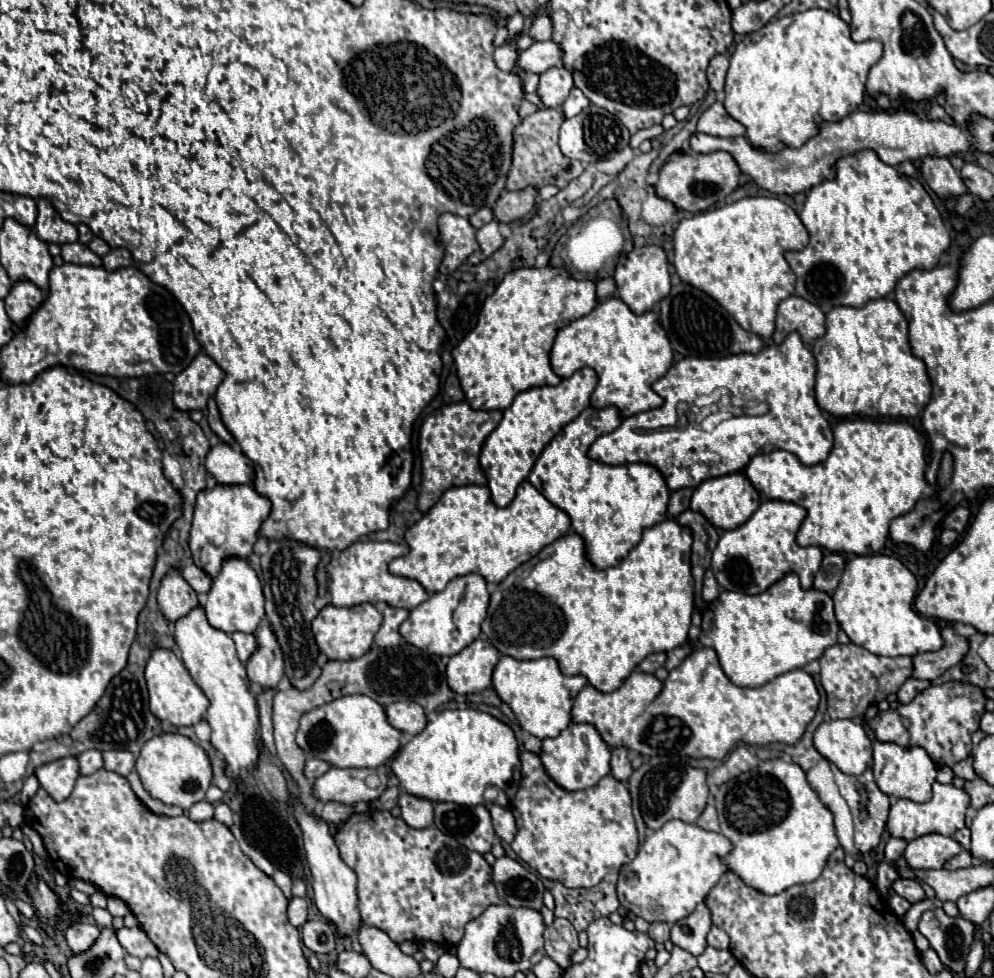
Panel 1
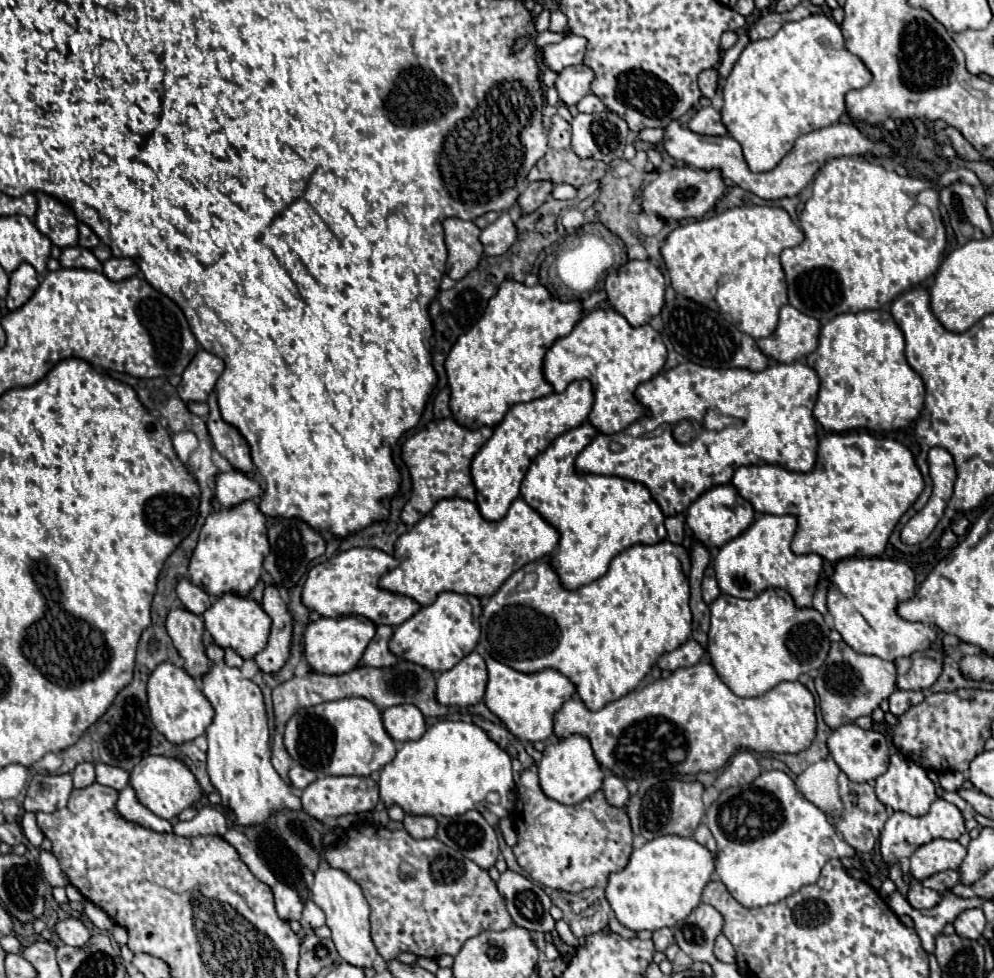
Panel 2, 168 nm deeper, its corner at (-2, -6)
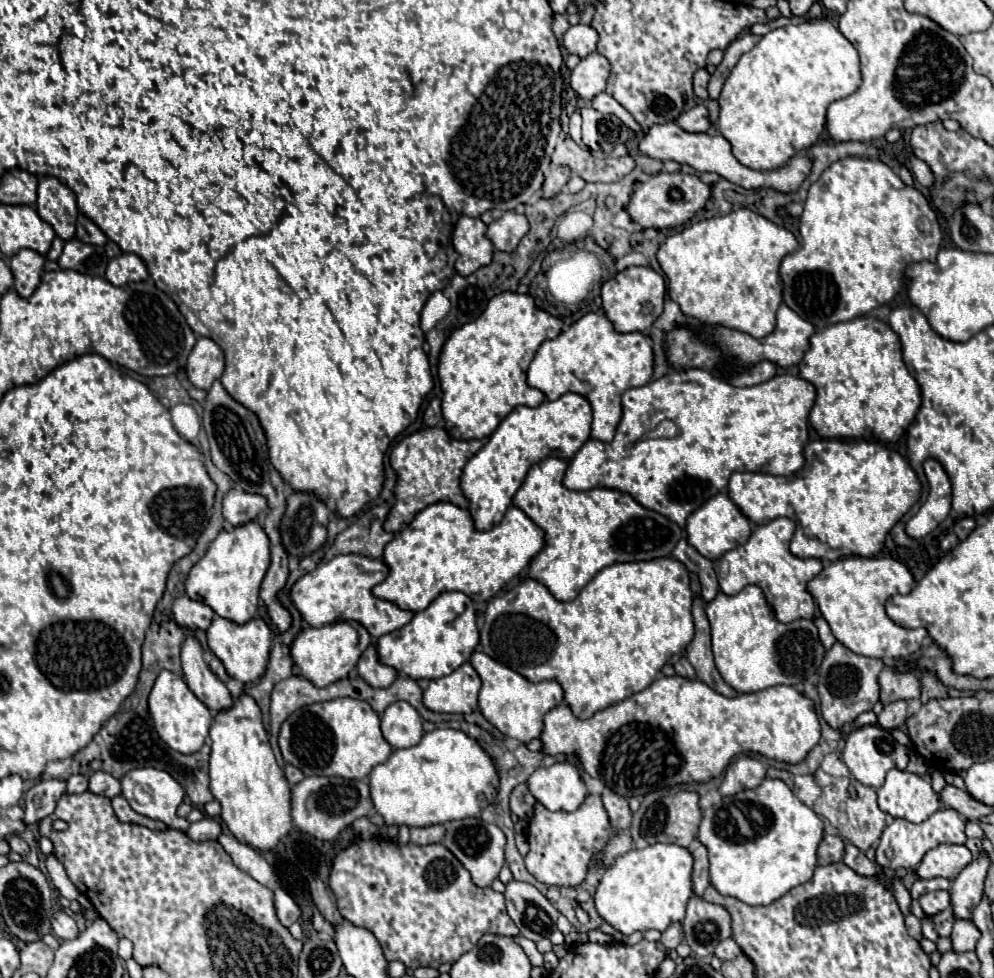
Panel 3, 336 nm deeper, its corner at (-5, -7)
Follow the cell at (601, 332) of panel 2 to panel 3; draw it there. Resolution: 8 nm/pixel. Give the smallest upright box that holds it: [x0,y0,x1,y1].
[526,314,654,440]

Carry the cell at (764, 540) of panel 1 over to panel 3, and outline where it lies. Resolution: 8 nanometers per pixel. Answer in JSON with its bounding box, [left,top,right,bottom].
[718,518,822,624]

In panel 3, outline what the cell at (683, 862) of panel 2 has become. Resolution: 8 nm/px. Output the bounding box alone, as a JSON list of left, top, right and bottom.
[594,844,692,932]

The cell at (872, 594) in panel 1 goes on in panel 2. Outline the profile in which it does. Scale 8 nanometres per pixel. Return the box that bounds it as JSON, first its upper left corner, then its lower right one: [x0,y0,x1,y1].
[827,559,937,661]

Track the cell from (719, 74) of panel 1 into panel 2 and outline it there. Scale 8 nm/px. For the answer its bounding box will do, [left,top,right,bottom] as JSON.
[699,69,719,99]

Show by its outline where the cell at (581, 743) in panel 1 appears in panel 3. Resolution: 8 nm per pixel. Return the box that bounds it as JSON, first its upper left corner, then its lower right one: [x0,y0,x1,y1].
[526,760,586,812]

